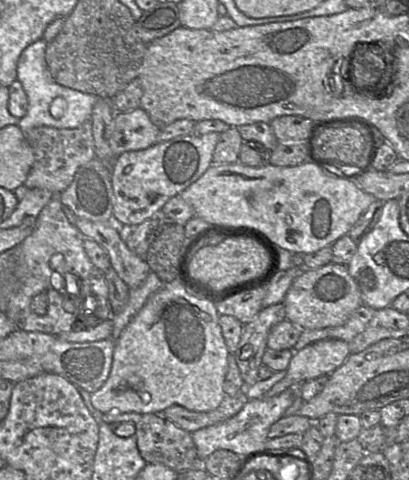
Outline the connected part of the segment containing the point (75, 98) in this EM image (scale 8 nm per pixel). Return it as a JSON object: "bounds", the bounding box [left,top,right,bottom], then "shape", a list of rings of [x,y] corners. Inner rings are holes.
{"bounds":[17,39,98,132],"shape":[[[43,39],[32,43],[23,50],[17,63],[17,81],[23,87],[28,99],[28,110],[26,115],[18,121],[18,127],[26,132],[31,128],[48,126],[56,129],[74,129],[91,120],[91,114],[98,97],[82,93],[56,84],[50,78],[45,62],[45,51],[48,43]],[[50,108],[57,110],[61,118],[53,118]]]}

